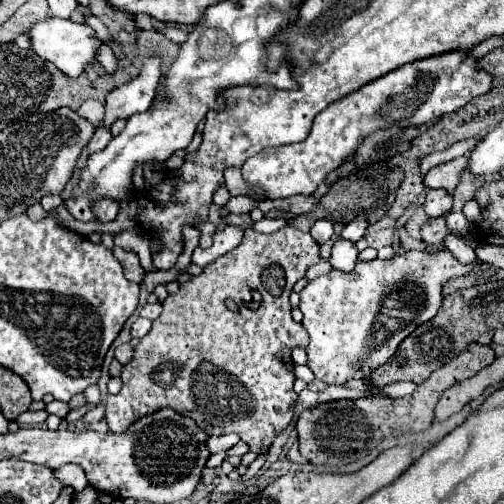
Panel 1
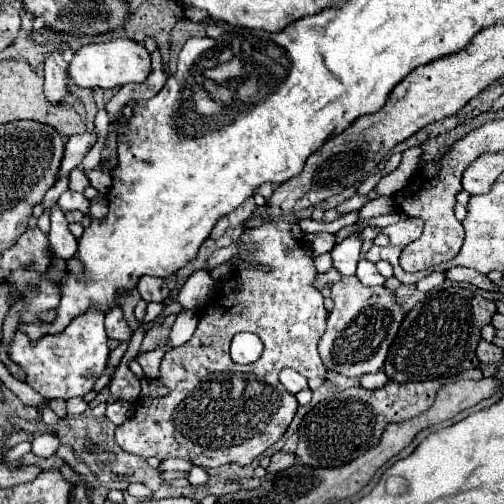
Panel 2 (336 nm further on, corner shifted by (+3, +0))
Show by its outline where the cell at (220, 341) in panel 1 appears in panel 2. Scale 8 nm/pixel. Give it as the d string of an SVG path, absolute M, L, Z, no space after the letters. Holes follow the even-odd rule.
M275 220L261 228L245 230L239 238L239 244L249 242L255 242L259 248L257 252L241 254L243 262L251 262L251 268L243 266L237 270L239 282L243 286L241 292L217 296L213 304L201 312L199 326L193 338L163 356L159 380L169 388L169 394L165 398L141 398L137 402L133 418L117 426L115 442L123 450L141 458L189 458L189 462L201 468L219 468L231 462L237 462L241 466L251 464L259 454L263 454L285 434L297 412L297 400L279 382L279 372L285 366L291 366L307 378L317 376L325 380L327 368L323 366L323 360L317 352L317 342L327 326L327 310L323 308L321 292L313 286L313 280L317 278L313 260L307 256L303 242L291 236L291 222L285 220ZM263 264L271 266L273 270L263 272L259 268ZM237 332L253 332L263 340L265 350L257 362L243 366L231 360L229 344Z

